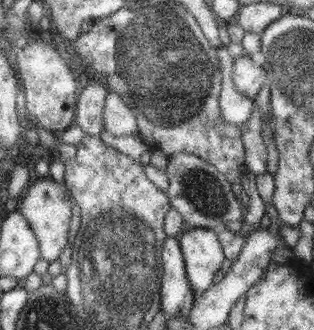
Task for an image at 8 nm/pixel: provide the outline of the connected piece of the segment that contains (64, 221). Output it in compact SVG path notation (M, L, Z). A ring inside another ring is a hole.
M51 177L35 180L30 186L27 196L21 205L22 212L29 218L33 229L40 237L44 259L50 262L61 259L65 249L69 247L69 233L73 223L72 189L69 184L53 180Z

